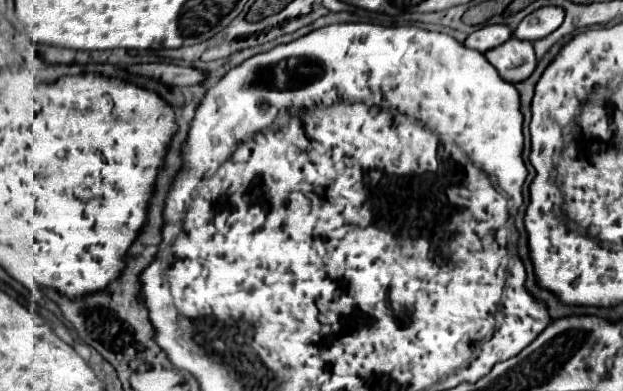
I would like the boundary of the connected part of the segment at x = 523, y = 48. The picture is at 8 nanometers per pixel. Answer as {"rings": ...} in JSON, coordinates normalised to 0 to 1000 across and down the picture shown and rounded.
{"rings":[[[817,97],[804,118],[778,133],[778,148],[798,174],[804,199],[820,215],[846,205],[862,174],[856,113],[830,97]]]}

